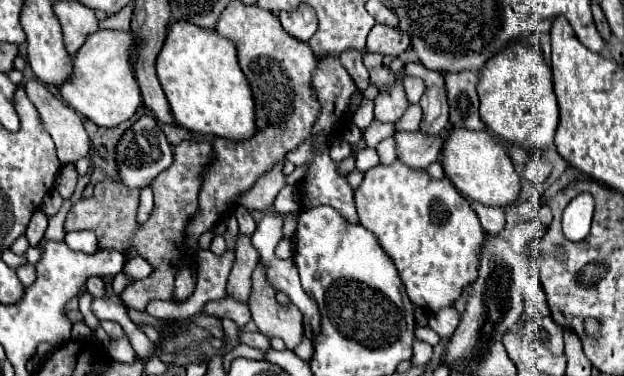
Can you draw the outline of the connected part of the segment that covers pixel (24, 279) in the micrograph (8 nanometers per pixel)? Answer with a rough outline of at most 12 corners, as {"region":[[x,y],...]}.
{"region":[[24,263],[16,267],[20,283],[32,285],[36,279],[34,265]]}

